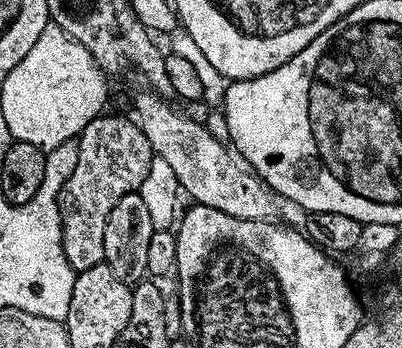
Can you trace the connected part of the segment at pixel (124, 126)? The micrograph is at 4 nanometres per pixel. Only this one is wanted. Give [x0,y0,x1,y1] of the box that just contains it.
[59,112,153,272]

